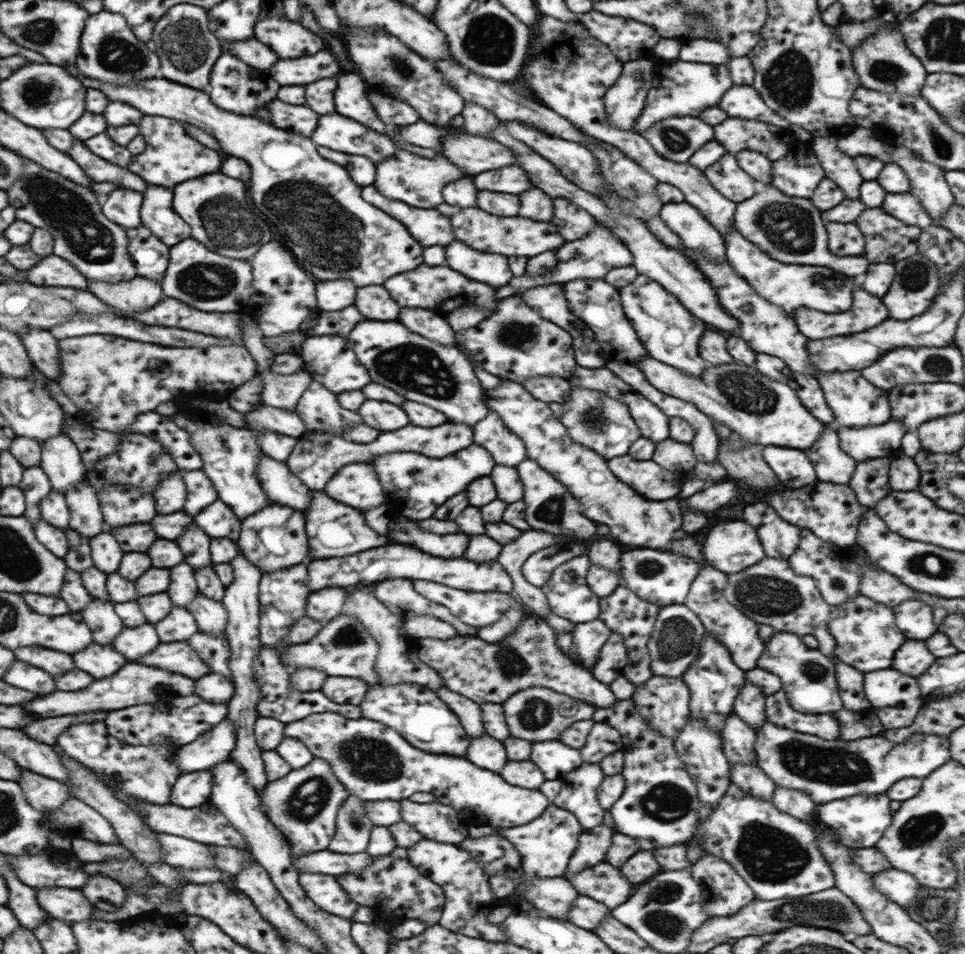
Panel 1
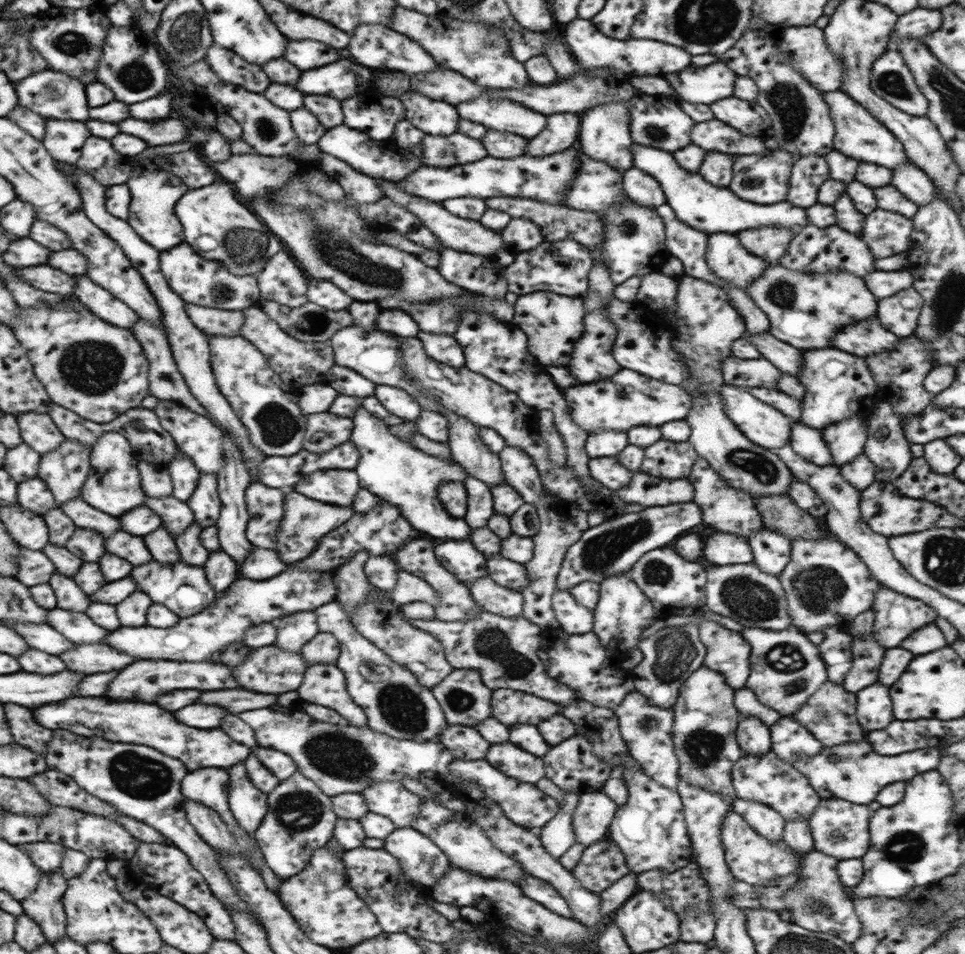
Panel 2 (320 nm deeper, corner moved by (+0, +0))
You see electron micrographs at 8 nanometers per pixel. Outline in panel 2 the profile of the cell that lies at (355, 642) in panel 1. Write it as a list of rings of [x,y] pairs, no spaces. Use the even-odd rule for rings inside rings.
[[[274,643],[270,646],[251,649],[251,653],[240,666],[232,667],[231,675],[246,690],[264,694],[280,694],[297,689],[302,684],[308,667],[309,664],[303,659],[300,650],[288,652],[283,648],[278,648]]]

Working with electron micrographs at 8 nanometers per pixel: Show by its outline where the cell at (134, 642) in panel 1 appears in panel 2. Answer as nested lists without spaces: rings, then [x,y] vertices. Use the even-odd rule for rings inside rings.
[[[47,609],[48,623],[66,639],[79,644],[102,644],[110,631],[96,625],[85,612],[61,609]]]

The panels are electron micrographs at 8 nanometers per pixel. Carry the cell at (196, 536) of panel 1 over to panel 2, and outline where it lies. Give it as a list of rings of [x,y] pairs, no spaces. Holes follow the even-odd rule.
[[[144,498],[144,505],[160,516],[163,527],[170,532],[172,538],[176,539],[190,524],[194,524],[195,517],[186,503],[174,498]]]

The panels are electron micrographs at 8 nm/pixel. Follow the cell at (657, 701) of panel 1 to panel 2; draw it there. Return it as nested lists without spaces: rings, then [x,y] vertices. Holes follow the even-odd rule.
[[[637,690],[628,693],[614,710],[619,720],[619,729],[634,761],[644,768],[644,773],[660,786],[677,790],[679,763],[672,740],[673,709],[654,706]]]

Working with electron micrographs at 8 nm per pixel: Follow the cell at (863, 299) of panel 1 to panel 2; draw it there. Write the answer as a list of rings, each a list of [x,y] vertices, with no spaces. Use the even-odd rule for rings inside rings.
[[[868,318],[858,324],[850,324],[844,328],[844,332],[836,334],[833,347],[856,356],[874,356],[887,350],[894,350],[898,338],[884,330],[878,322],[878,318]]]

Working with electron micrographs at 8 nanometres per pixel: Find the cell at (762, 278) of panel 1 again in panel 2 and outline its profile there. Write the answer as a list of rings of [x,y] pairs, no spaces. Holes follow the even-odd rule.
[[[770,263],[765,273],[746,289],[748,296],[763,310],[770,321],[769,333],[805,350],[832,348],[838,326],[840,330],[854,320],[866,320],[876,314],[878,300],[868,292],[863,278],[843,270],[826,274],[788,270],[786,266]]]

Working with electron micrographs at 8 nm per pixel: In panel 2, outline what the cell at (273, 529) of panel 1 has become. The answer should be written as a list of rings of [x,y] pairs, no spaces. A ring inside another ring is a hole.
[[[251,483],[246,488],[245,500],[250,522],[246,537],[252,545],[278,552],[276,536],[280,522],[284,522],[286,491]]]

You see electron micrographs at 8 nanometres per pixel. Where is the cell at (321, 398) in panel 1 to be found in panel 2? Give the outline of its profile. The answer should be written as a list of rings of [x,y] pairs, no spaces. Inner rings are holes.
[[[329,410],[306,415],[307,425],[302,448],[314,454],[324,454],[350,440],[354,423]]]

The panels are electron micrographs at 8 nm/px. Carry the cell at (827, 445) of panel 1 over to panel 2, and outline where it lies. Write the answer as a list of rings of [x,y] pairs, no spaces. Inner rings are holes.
[[[801,422],[792,425],[789,444],[802,458],[809,460],[816,466],[833,464],[833,458],[827,442],[823,439],[822,431]]]

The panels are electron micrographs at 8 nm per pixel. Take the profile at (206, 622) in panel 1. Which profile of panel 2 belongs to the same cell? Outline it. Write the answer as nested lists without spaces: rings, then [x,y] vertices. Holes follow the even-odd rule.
[[[152,559],[148,564],[134,567],[129,576],[133,578],[138,591],[146,593],[153,603],[167,606],[180,618],[189,618],[202,612],[217,598],[217,592],[208,582],[202,566],[190,566],[182,561],[176,564],[158,564]]]

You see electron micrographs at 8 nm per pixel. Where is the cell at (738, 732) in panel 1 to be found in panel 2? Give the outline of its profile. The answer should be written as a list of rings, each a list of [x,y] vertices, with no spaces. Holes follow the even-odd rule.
[[[772,750],[764,756],[743,752],[741,759],[734,763],[731,775],[737,798],[765,804],[779,812],[785,821],[808,820],[821,801],[819,794],[808,784],[808,779],[792,765],[778,758]]]

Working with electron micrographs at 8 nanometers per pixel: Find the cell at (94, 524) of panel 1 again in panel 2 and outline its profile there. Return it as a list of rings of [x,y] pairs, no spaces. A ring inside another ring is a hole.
[[[68,438],[58,448],[41,455],[37,476],[48,486],[58,507],[82,496],[82,488],[91,469],[90,455],[91,448],[88,445]]]

